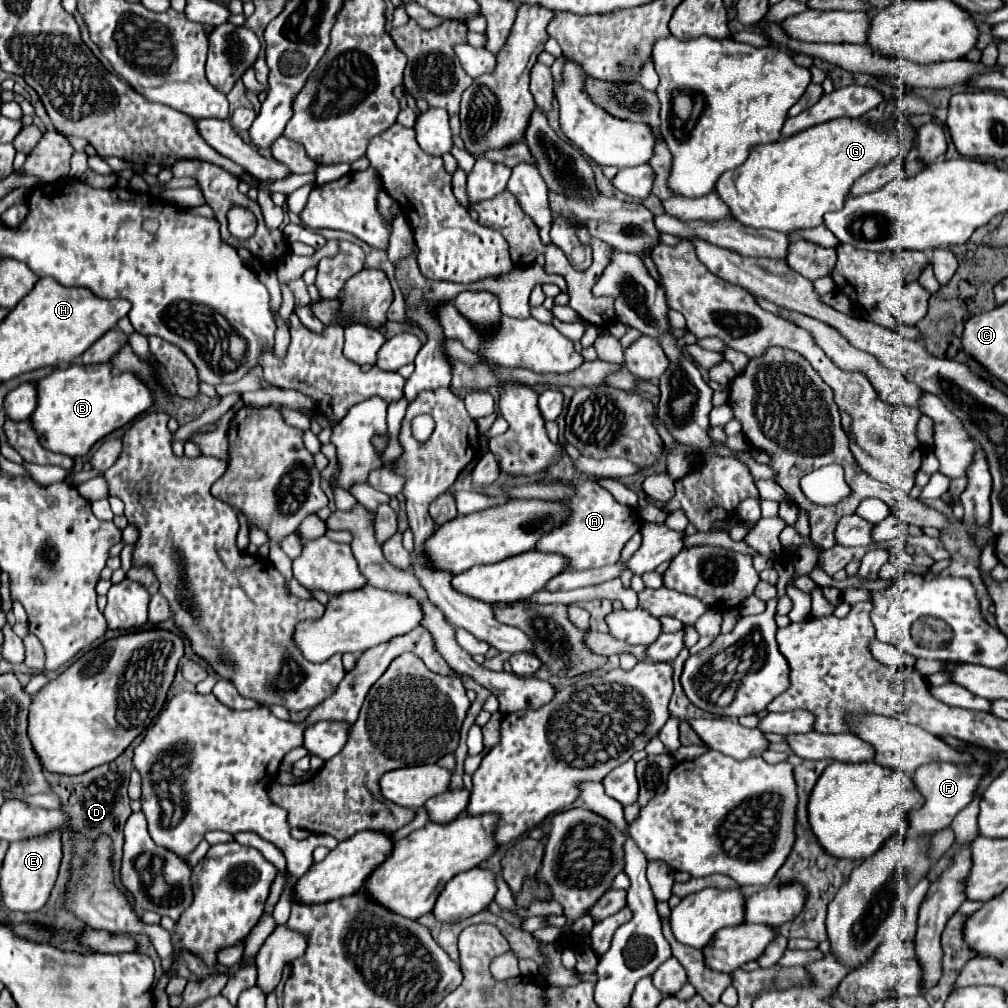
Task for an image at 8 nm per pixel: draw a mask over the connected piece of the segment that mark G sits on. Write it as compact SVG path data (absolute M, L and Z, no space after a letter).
M839 118L839 120L827 122L823 126L807 128L791 138L781 138L779 142L753 146L749 150L745 164L741 164L739 168L735 168L735 170L723 174L723 178L719 178L717 194L729 206L731 216L735 220L739 220L743 226L751 226L757 230L769 228L769 230L777 230L777 232L783 232L789 236L797 230L815 228L815 226L823 224L823 214L841 210L853 182L859 176L863 176L867 170L871 170L871 166L891 162L891 160L903 156L907 150L907 142L909 142L909 146L913 146L913 140L901 130L889 132L889 130L875 128L875 124L867 124L861 120L851 120L851 118L841 120Z

